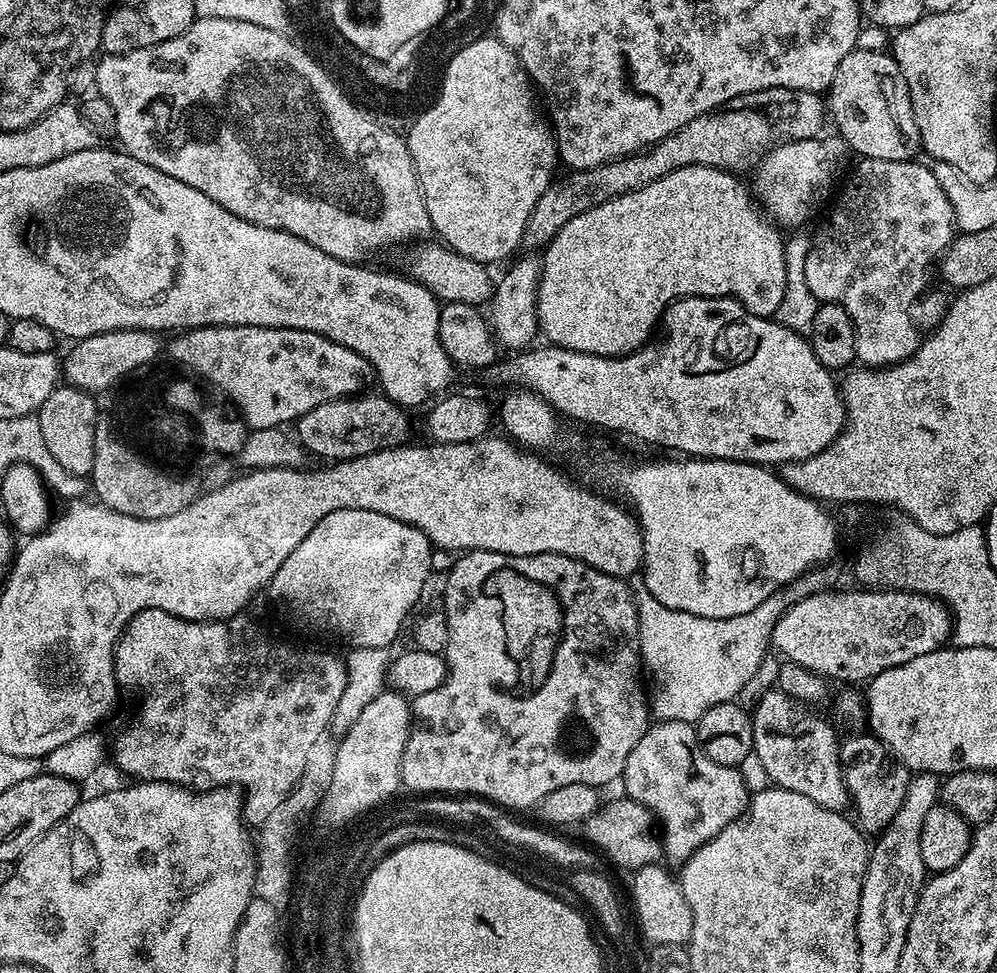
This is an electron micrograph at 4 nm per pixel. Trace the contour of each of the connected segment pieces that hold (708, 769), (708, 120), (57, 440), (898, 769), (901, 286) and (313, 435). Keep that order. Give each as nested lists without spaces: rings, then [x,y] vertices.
[[[662,720],[649,723],[646,734],[638,738],[638,746],[630,750],[630,758],[626,758],[626,766],[622,777],[623,795],[630,800],[642,802],[651,808],[653,817],[662,833],[662,852],[665,857],[683,865],[692,856],[692,851],[701,848],[710,838],[714,838],[730,822],[737,820],[748,809],[750,790],[744,785],[739,768],[718,766],[718,762],[710,762],[702,750],[696,737],[693,725],[677,720]]]
[[[771,88],[734,98],[719,110],[694,118],[643,152],[623,156],[608,164],[599,164],[597,168],[569,171],[564,174],[568,176],[561,180],[559,177],[546,190],[546,194],[538,198],[538,204],[528,218],[523,243],[529,244],[532,250],[543,249],[552,241],[554,234],[558,234],[558,230],[570,222],[570,218],[578,218],[578,214],[594,206],[610,202],[610,198],[618,198],[642,186],[650,186],[650,182],[658,182],[658,178],[662,178],[662,174],[670,174],[670,170],[701,164],[707,168],[722,168],[725,172],[739,173],[740,168],[748,168],[751,164],[753,167],[769,148],[778,144],[789,144],[791,140],[817,139],[825,131],[824,120],[826,124],[826,100],[819,92]]]
[[[58,386],[42,402],[39,410],[42,438],[46,442],[46,450],[54,454],[58,466],[75,476],[91,477],[94,466],[94,430],[98,413],[96,413],[97,397],[81,388]]]
[[[848,736],[839,741],[840,766],[851,807],[856,807],[855,819],[859,827],[868,834],[879,834],[898,813],[906,797],[910,773],[904,765],[892,757],[891,752],[879,743],[875,736]]]
[[[861,159],[860,165],[852,172],[852,177],[844,184],[844,189],[836,196],[836,201],[832,204],[832,209],[828,212],[828,217],[820,224],[820,229],[816,232],[812,244],[807,245],[808,253],[804,259],[804,277],[806,286],[810,286],[810,294],[820,304],[837,304],[850,314],[850,322],[854,322],[854,350],[856,360],[861,365],[870,368],[887,368],[890,364],[897,364],[906,358],[910,358],[915,352],[922,339],[922,332],[916,329],[916,324],[912,321],[912,307],[916,304],[916,299],[924,292],[924,287],[928,284],[928,275],[933,275],[934,265],[943,256],[944,251],[950,247],[954,237],[957,235],[955,214],[952,206],[943,193],[942,187],[935,178],[933,169],[927,164],[916,164],[915,159],[911,160],[866,160]]]
[[[383,394],[364,395],[328,400],[322,406],[302,414],[295,421],[294,436],[304,451],[316,458],[321,456],[324,462],[339,462],[362,458],[366,454],[380,452],[383,448],[407,445],[410,440],[408,435],[412,432],[409,413]]]

